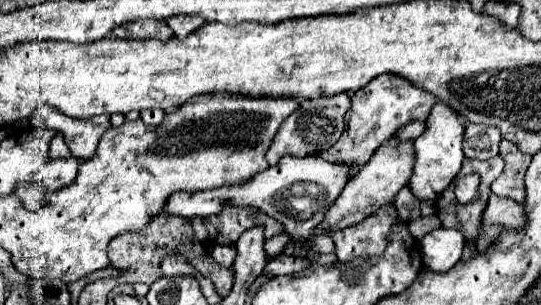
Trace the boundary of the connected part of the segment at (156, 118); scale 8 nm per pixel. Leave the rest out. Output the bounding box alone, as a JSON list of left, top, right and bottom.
[140,109,164,127]

